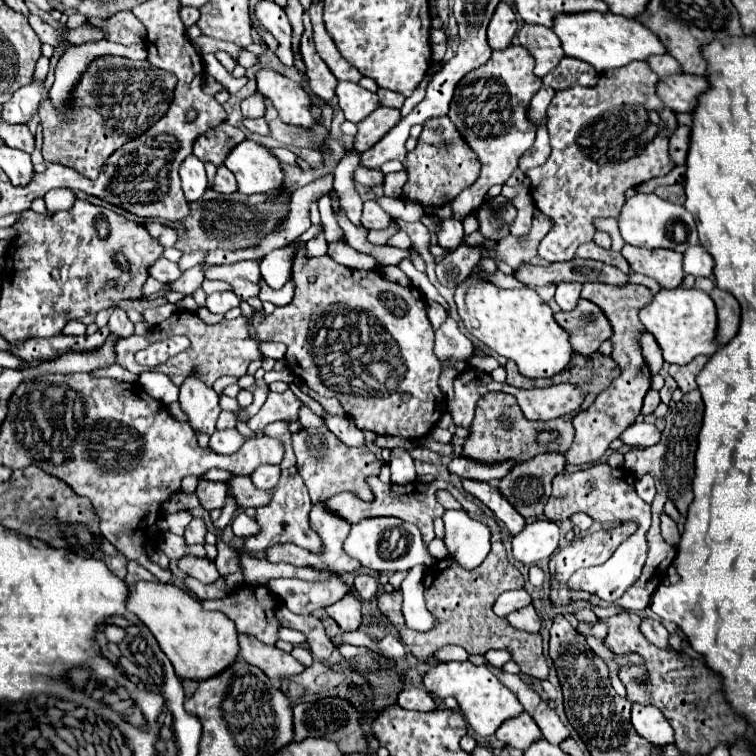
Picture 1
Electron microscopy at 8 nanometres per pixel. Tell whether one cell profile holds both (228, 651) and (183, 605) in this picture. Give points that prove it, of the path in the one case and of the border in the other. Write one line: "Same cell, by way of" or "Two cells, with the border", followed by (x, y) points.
Same cell, by way of (223, 645)

